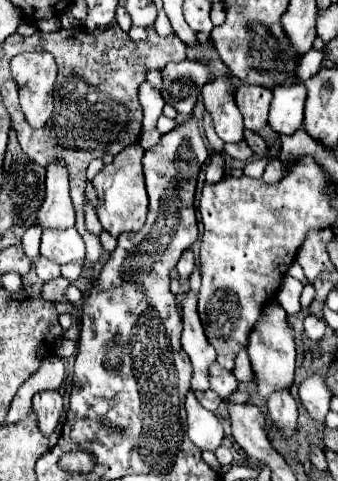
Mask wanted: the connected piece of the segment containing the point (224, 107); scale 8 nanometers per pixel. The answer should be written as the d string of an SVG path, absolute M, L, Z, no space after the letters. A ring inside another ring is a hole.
M218 76L202 88L204 106L212 116L214 130L224 142L240 142L244 134L242 114L234 102L234 94L226 76Z

